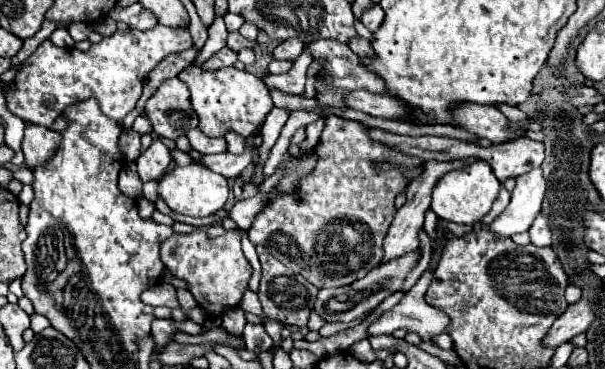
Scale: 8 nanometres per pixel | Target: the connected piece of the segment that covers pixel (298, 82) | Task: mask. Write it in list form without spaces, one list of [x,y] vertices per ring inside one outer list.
[[[303,50],[287,74],[267,74],[265,86],[269,90],[301,96],[305,92],[305,72],[307,72],[307,66],[311,64],[311,58],[313,56],[309,54],[309,50]]]

